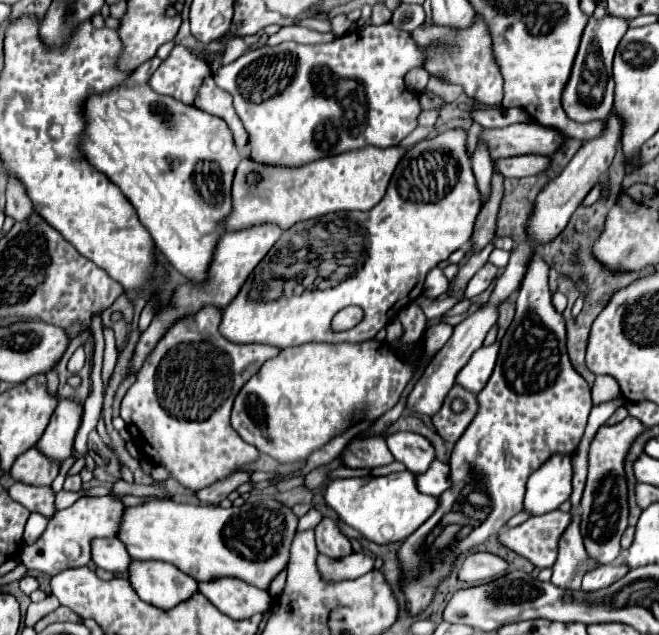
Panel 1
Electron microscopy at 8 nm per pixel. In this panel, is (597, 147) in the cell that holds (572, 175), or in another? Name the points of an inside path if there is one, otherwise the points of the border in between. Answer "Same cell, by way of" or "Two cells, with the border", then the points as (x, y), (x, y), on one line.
Same cell, by way of (583, 175)

